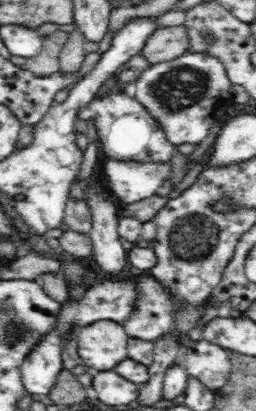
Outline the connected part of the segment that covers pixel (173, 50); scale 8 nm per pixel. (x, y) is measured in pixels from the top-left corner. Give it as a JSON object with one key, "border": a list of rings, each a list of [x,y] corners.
{"border":[[[184,25],[162,27],[147,38],[140,55],[150,64],[169,62],[191,50],[192,42],[190,32]]]}

